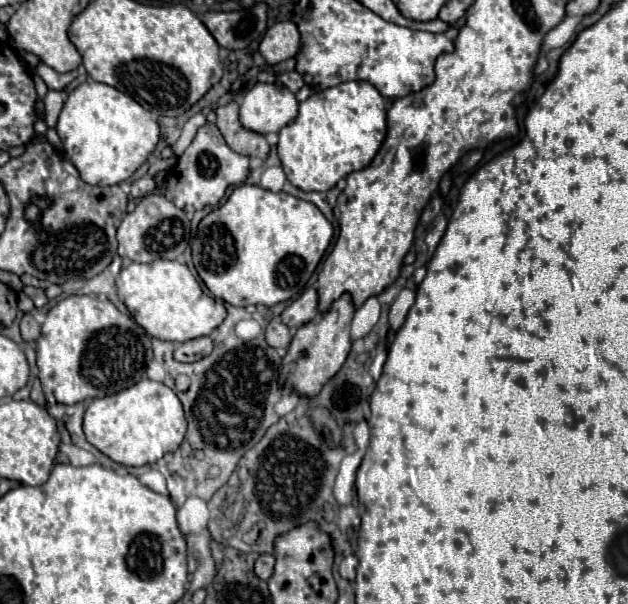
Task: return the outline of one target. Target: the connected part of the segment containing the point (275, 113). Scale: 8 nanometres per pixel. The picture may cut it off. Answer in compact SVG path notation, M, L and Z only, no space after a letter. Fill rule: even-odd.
M256 82L240 100L242 126L258 134L278 132L296 116L296 96L286 86L276 82Z

